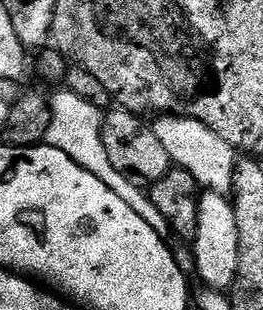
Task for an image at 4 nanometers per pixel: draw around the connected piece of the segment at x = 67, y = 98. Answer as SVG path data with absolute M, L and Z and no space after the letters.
M60 90L56 96L53 94L50 99L52 120L48 126L47 146L62 149L62 153L66 153L66 157L70 157L79 167L94 173L94 177L98 177L110 189L114 189L114 193L118 193L118 197L122 197L122 201L126 201L126 205L130 205L130 209L134 209L134 213L138 213L138 217L142 217L142 221L146 221L146 225L150 225L150 229L154 229L154 233L158 233L161 237L167 236L170 228L166 217L162 217L162 213L158 213L158 209L154 209L151 198L126 177L122 177L122 173L118 173L114 169L114 165L110 165L110 157L106 157L106 149L102 145L101 108L90 105L90 101L82 101L82 97L78 97L72 91Z

